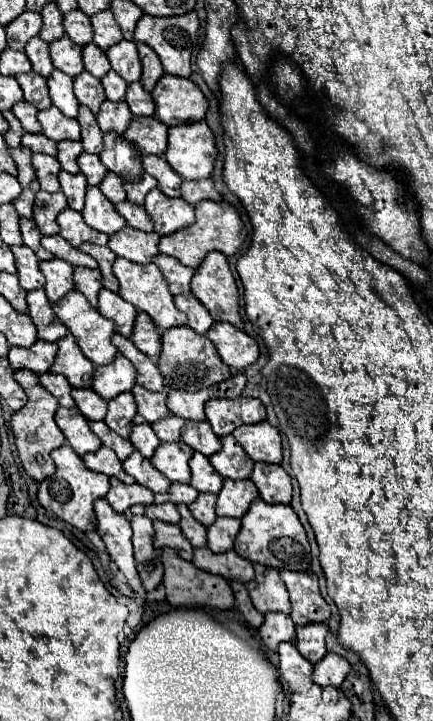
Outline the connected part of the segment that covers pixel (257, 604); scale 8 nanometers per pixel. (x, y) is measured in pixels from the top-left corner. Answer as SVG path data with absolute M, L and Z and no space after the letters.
M255 565L255 581L247 583L245 587L253 601L253 607L263 615L269 611L291 613L291 601L277 569Z

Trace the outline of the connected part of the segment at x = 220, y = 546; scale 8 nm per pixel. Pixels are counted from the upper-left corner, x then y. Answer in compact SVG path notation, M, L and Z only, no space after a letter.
M217 517L215 523L207 527L207 547L213 553L225 553L233 549L237 533L239 533L239 519Z

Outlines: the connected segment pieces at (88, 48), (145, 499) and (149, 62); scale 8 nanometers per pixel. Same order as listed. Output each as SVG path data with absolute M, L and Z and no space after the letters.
M89 43L83 47L83 65L85 65L85 71L89 71L91 75L95 77L103 77L111 67L109 67L109 61L105 57L105 53L95 45L95 43Z
M109 477L109 483L111 483L111 489L105 495L105 499L121 515L135 503L141 503L141 505L151 505L153 503L153 493L139 483L125 485L125 483L121 483L119 479L113 479L113 477Z
M139 43L137 45L139 49L139 59L141 59L141 65L143 65L143 73L141 73L141 85L145 91L153 91L155 83L159 81L159 77L165 73L163 67L161 67L161 61L157 57L157 53L149 47L149 45L143 45Z

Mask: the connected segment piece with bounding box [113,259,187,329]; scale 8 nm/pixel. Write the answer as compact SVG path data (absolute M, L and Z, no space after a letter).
M115 259L113 273L119 281L119 295L125 301L129 301L131 305L135 305L139 311L145 311L159 329L171 329L171 327L187 325L185 315L175 309L173 297L169 295L169 289L165 287L165 279L161 279L161 271L157 271L157 265L153 265L153 263L139 265L139 263L133 263L127 259Z

